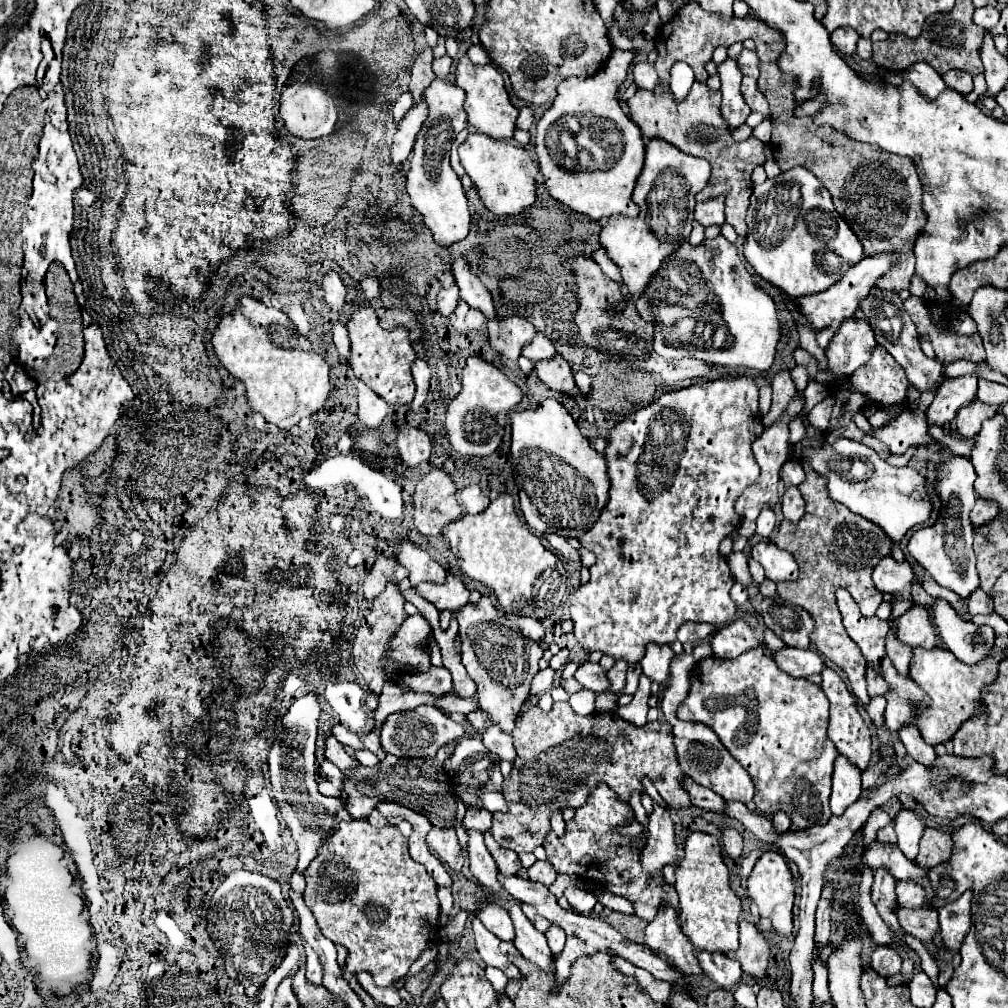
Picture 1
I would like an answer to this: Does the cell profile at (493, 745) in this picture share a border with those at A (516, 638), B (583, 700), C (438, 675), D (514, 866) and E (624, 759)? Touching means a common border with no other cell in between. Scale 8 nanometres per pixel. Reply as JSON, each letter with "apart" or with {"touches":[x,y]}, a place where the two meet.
{"A":{"touches":[501,728]},"B":"apart","C":"apart","D":"apart","E":{"touches":[514,747]}}

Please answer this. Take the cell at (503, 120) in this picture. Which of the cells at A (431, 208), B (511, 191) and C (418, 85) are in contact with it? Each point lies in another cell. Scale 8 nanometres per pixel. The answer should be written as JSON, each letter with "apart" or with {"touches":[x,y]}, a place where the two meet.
{"A":{"touches":[464,102]},"B":{"touches":[490,136]},"C":"apart"}

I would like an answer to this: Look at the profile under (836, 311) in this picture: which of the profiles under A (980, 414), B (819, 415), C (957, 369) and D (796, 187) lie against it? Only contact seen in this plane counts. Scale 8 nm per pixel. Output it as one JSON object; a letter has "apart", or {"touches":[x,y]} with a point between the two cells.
{"A":"apart","B":"apart","C":"apart","D":{"touches":[834,282]}}

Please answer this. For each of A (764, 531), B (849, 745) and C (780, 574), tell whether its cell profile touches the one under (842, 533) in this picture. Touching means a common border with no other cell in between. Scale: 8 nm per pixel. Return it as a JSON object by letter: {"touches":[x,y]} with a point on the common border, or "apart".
{"A":{"touches":[774,532]},"B":{"touches":[849,687]},"C":{"touches":[793,558]}}

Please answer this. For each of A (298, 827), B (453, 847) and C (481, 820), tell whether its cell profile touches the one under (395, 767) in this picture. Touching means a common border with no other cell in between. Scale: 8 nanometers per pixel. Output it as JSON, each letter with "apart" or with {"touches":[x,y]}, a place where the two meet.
{"A":{"touches":[344,799]},"B":{"touches":[443,827]},"C":{"touches":[464,815]}}

